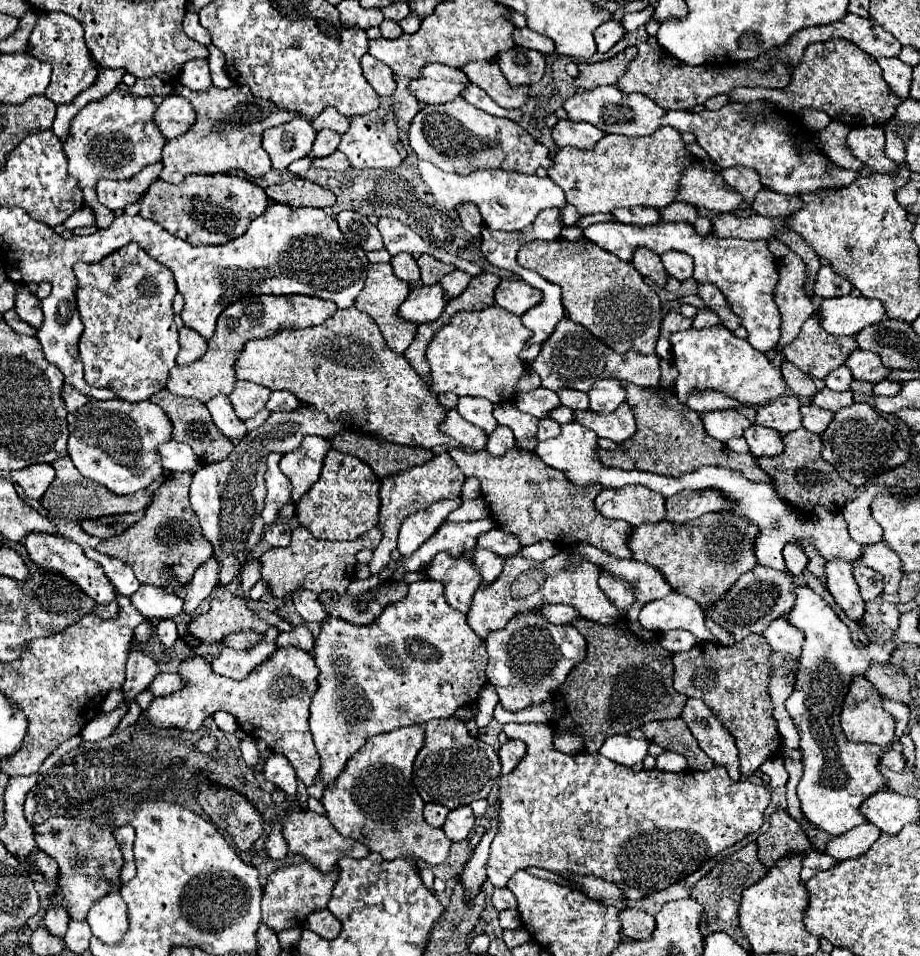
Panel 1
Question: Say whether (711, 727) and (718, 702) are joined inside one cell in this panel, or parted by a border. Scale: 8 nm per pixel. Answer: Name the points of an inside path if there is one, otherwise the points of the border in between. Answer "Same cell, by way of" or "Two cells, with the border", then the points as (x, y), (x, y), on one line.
Two cells, with the border (687, 699), (696, 698), (703, 701), (704, 705), (711, 709), (711, 712), (723, 723), (728, 733), (735, 739), (740, 762), (739, 772), (743, 778)

